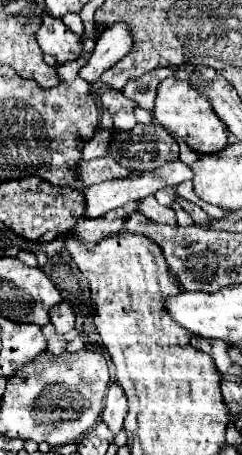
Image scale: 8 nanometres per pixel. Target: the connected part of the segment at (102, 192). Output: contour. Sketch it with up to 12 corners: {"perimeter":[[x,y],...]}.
{"perimeter":[[169,162],[129,180],[85,190],[85,218],[103,218],[155,190],[191,180],[189,166]]}

